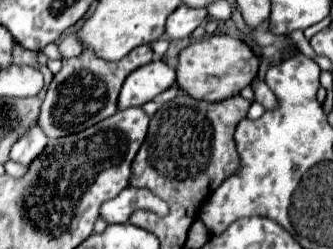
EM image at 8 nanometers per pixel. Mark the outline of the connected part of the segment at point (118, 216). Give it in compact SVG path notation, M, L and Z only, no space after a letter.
M126 187L118 197L106 201L100 209L100 215L112 225L112 223L126 223L130 219L130 215L138 209L156 213L160 217L164 217L168 213L168 205L156 197L150 189L134 189L134 187Z

